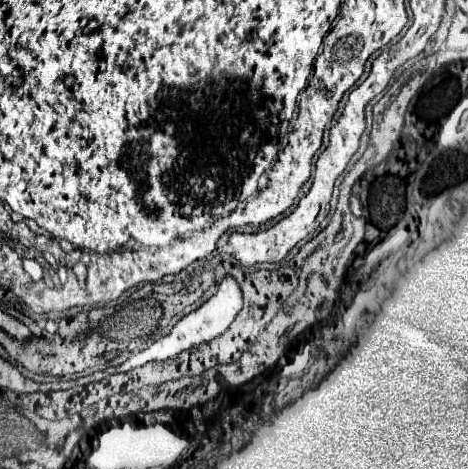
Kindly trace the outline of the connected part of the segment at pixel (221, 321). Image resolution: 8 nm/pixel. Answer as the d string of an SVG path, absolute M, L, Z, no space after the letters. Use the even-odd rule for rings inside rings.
M226 277L226 279L222 279L222 283L218 285L218 291L216 291L200 309L196 309L196 311L188 313L186 317L182 317L166 337L158 339L158 341L152 343L148 349L136 353L136 355L130 357L126 363L122 363L122 365L118 365L118 367L114 367L114 369L112 369L112 367L110 367L110 369L104 369L104 371L102 371L102 377L104 377L104 375L112 375L112 373L130 371L130 369L140 367L140 365L150 363L150 361L166 361L166 359L170 359L170 357L180 355L182 351L192 349L194 345L206 343L206 341L218 337L218 335L222 335L222 333L230 327L230 323L234 321L234 317L236 317L236 313L238 313L240 309L242 309L242 291L240 291L238 283L236 283L232 277Z

